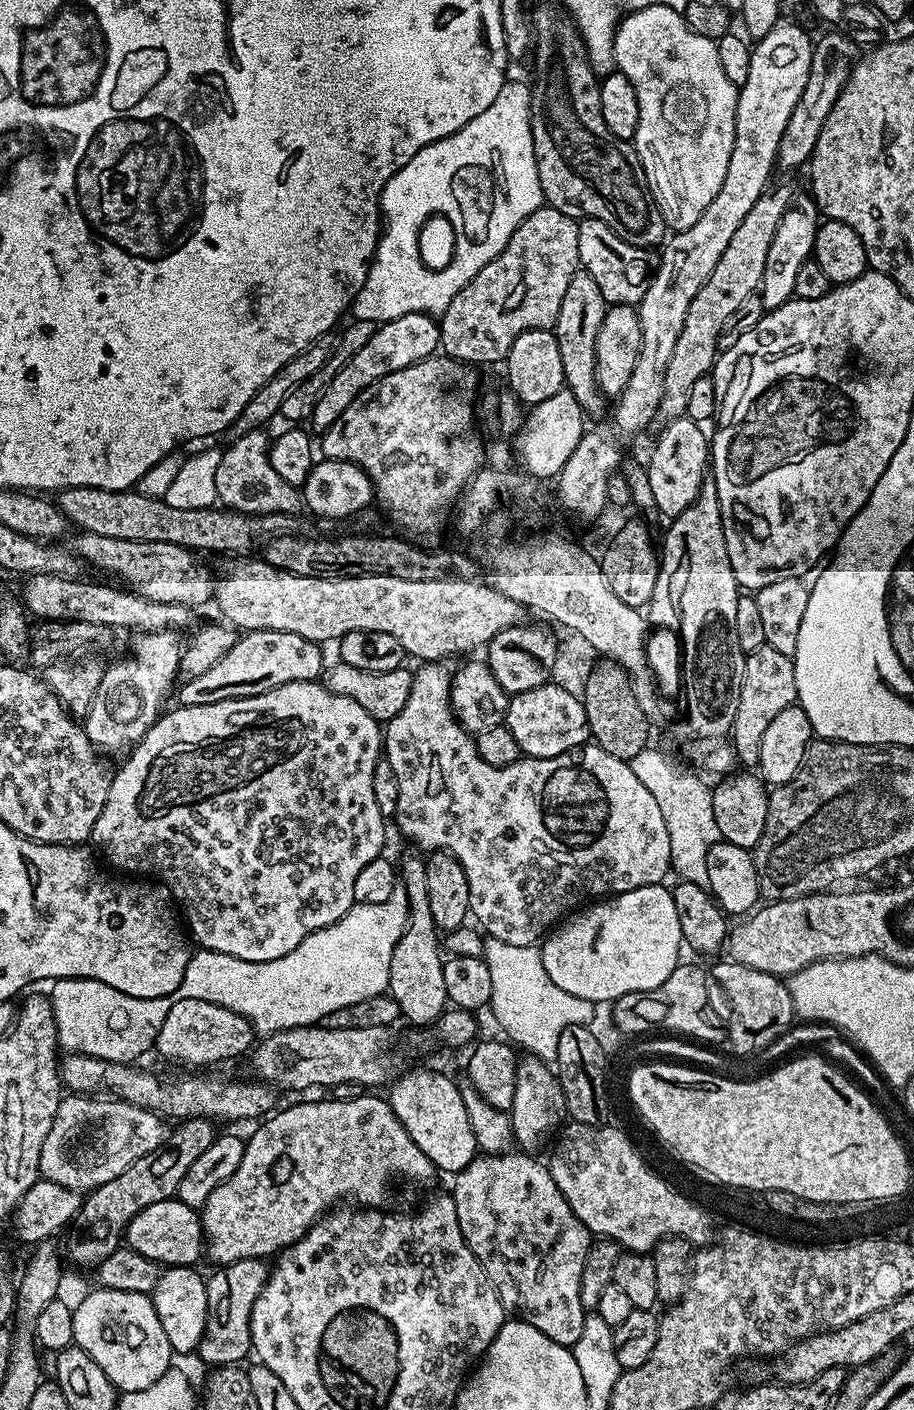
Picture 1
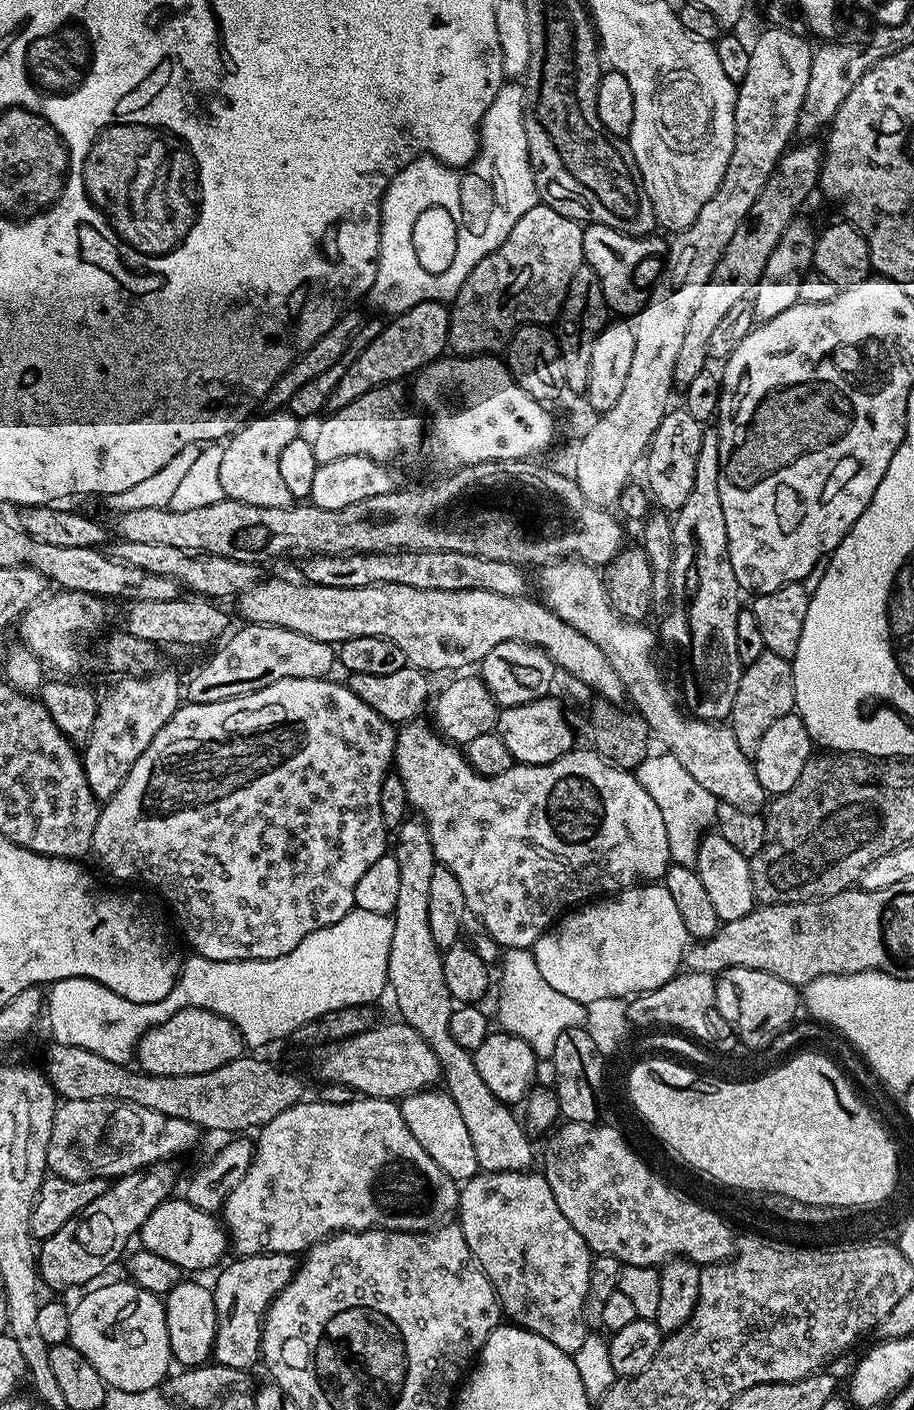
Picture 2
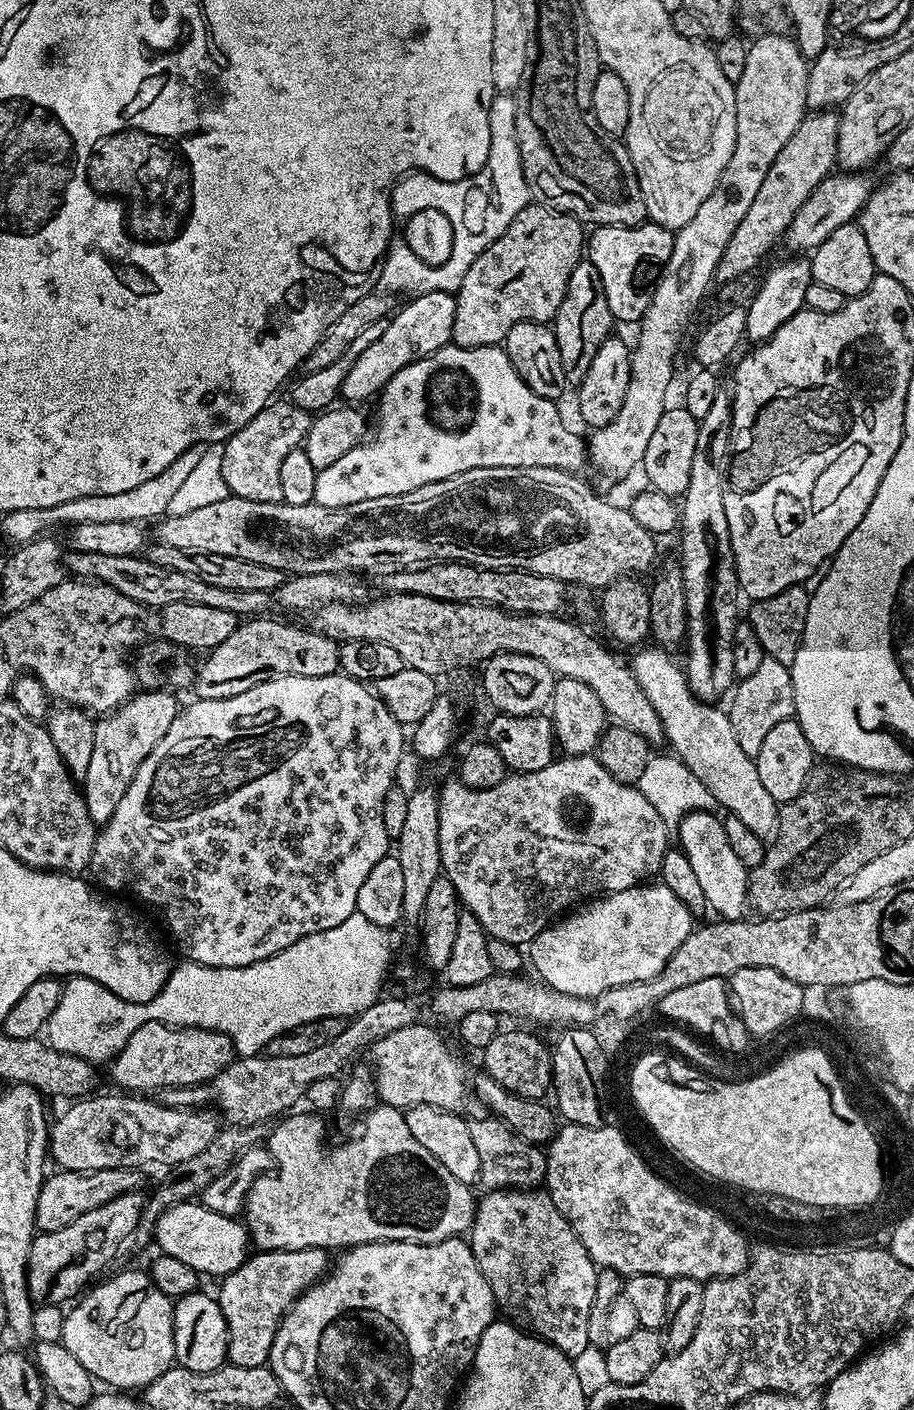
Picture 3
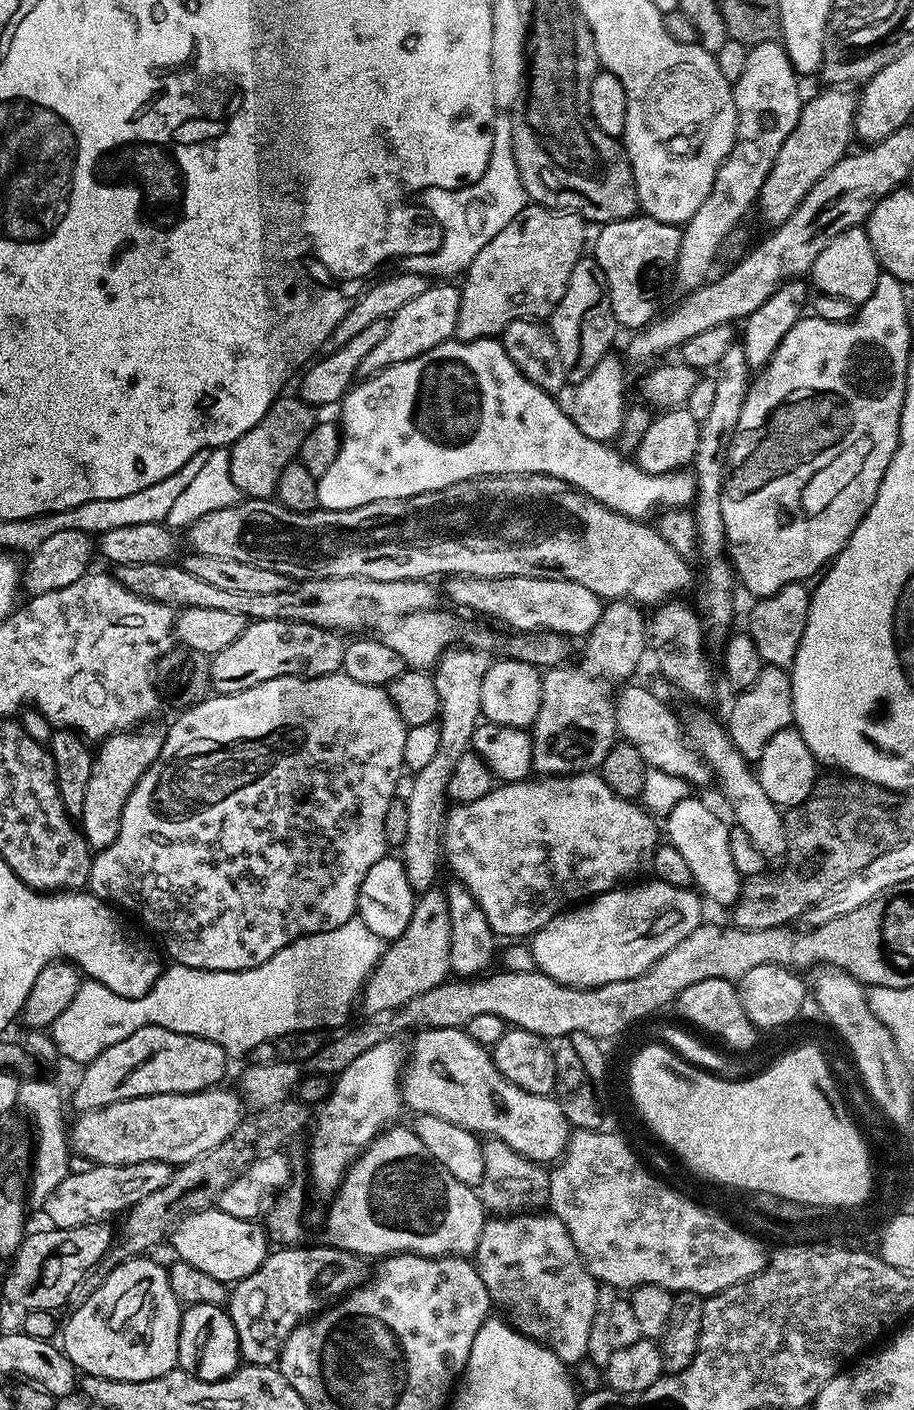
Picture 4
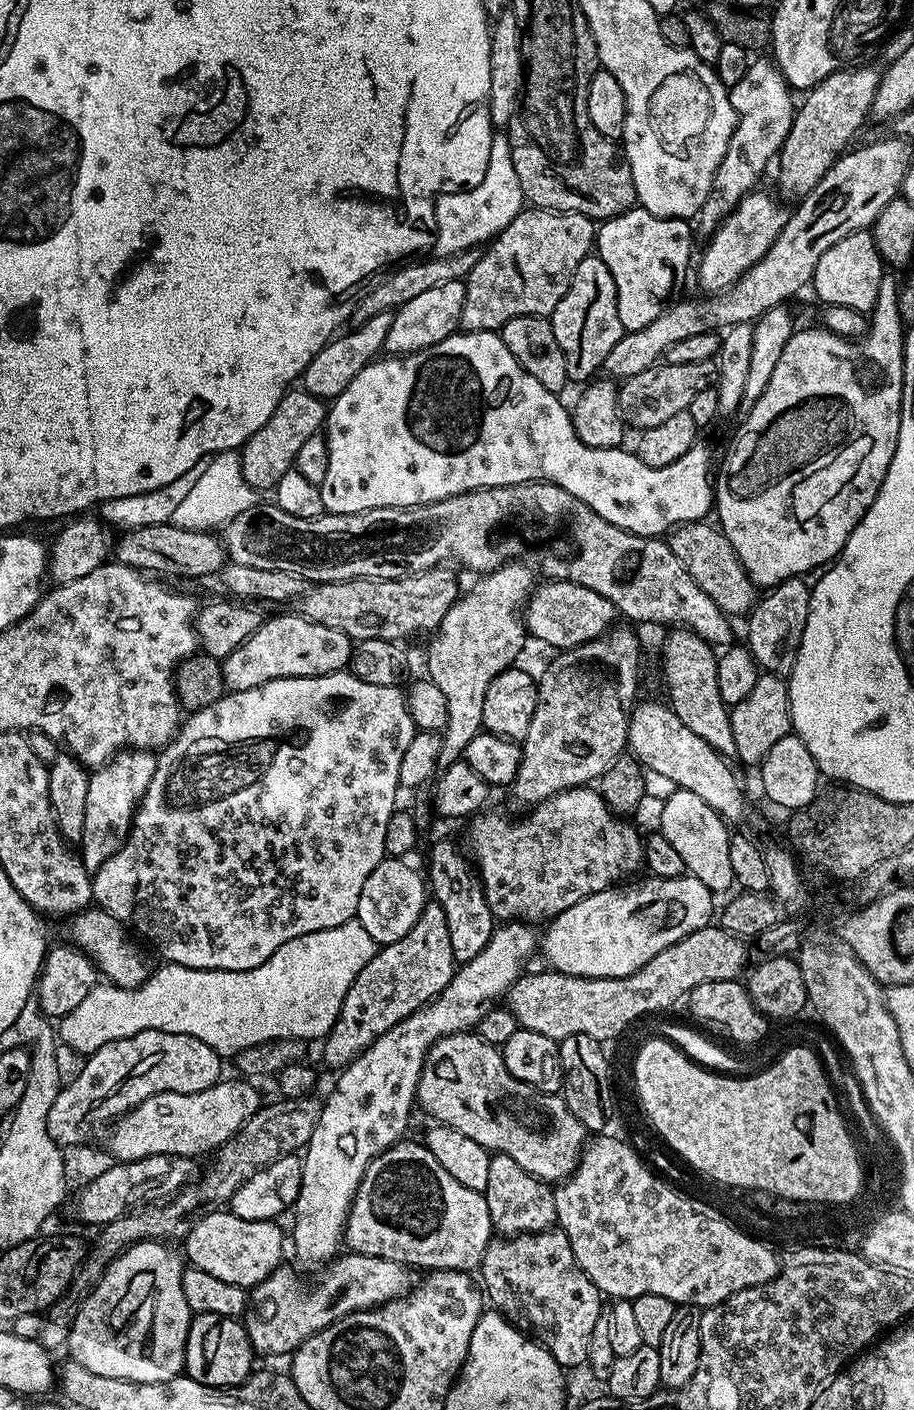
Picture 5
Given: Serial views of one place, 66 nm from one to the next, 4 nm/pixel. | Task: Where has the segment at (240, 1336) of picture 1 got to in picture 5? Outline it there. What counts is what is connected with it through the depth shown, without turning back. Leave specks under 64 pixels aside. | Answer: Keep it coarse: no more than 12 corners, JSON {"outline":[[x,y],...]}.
{"outline":[[351,1250],[316,1288],[281,1266],[251,1289],[253,1353],[287,1357],[351,1312],[414,1284],[408,1265]]}

